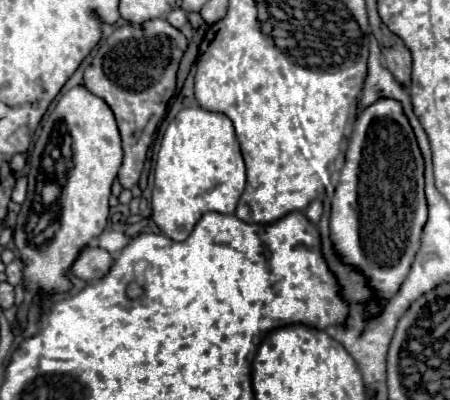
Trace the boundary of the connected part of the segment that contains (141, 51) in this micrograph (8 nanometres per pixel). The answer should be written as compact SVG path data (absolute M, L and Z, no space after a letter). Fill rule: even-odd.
M154 18L144 24L126 24L104 40L92 64L84 72L84 86L102 98L116 116L124 148L124 162L120 166L118 180L124 188L132 188L140 180L146 152L152 144L158 124L166 114L168 100L174 96L178 64L186 48L188 38L164 18ZM148 120L150 134L144 134Z

